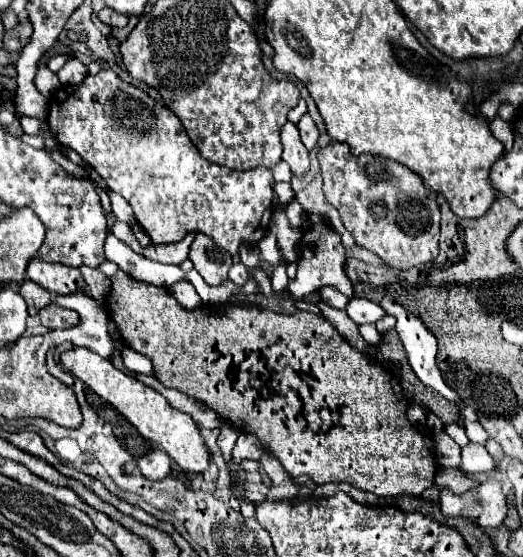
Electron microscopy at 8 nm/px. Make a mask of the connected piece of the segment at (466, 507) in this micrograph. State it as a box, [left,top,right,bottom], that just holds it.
[440,479,506,527]

